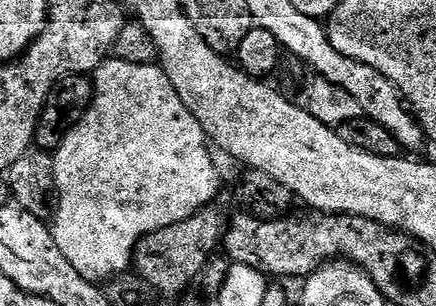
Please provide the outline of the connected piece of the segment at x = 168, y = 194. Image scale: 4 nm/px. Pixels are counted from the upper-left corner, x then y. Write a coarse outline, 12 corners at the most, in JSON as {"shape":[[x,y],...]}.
{"shape":[[108,58],[53,152],[89,281],[208,207],[219,172],[158,63]]}

